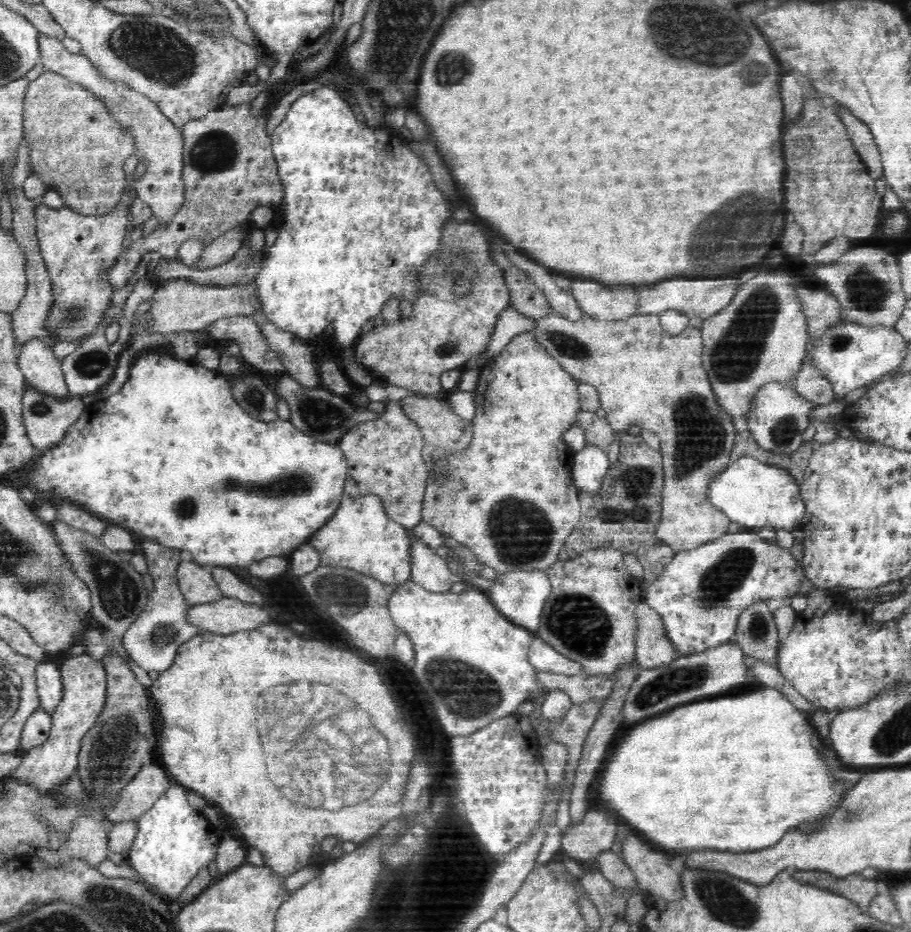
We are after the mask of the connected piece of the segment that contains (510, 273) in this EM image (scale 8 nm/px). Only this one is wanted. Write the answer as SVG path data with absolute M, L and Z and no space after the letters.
M518 267L504 269L504 281L510 289L511 304L517 312L532 319L538 319L553 312L542 289Z

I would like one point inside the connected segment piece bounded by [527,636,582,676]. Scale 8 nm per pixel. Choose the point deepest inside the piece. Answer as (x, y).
(541, 655)

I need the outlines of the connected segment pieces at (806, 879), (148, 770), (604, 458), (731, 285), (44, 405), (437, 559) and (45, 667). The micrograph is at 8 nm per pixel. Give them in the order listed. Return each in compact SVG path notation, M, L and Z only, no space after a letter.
M792 870L794 879L806 885L814 885L852 901L862 913L866 913L876 897L876 879L864 879L861 874L838 878L832 873Z
M148 763L139 770L134 780L122 790L114 808L108 810L108 819L114 824L136 821L172 786L172 779L165 767Z
M586 443L585 447L574 453L571 478L581 497L592 499L601 490L603 480L608 472L608 452L599 446Z
M674 278L657 282L654 286L639 288L637 292L637 312L640 316L659 315L665 310L679 310L689 318L697 316L706 320L732 302L741 287L737 278Z
M28 386L21 399L21 422L29 444L38 450L56 446L56 442L65 437L65 431L79 419L79 416L82 416L85 407L82 396L58 399Z
M408 529L410 537L409 564L412 565L411 580L436 594L452 588L452 584L464 580L460 573L452 573L447 561L436 550L418 542L412 529Z
M47 659L39 661L36 667L36 691L38 691L41 708L48 714L56 710L61 700L60 667Z

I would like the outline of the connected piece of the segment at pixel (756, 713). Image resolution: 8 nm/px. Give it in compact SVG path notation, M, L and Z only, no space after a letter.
M761 687L756 691L751 691L750 694L744 694L744 696L728 696L728 698L680 706L668 714L665 712L636 724L636 728L624 738L624 742L612 756L610 764L606 766L606 772L600 780L598 798L620 820L626 820L626 824L632 826L636 830L636 834L640 832L642 836L648 836L646 840L652 846L664 848L664 852L667 850L706 850L706 848L714 850L716 848L716 850L730 850L730 853L748 853L771 847L786 832L794 830L796 826L820 822L820 818L824 818L824 814L828 814L828 810L832 810L832 806L836 806L836 802L840 802L840 798L844 798L838 790L834 790L840 784L832 776L830 764L826 762L824 754L820 750L816 750L816 746L812 744L812 738L816 733L817 731L806 715L775 687Z

